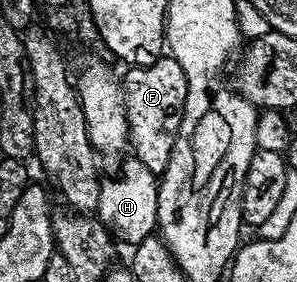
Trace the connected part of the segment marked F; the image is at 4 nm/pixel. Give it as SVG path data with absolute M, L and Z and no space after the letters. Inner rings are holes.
M162 55L152 61L150 65L139 65L128 71L130 73L123 77L123 92L126 101L126 117L129 120L131 153L143 167L147 167L148 171L154 175L160 175L169 165L171 151L175 147L175 139L179 135L179 127L185 114L189 80L187 75L183 75L183 67L179 67L179 63L172 55Z

